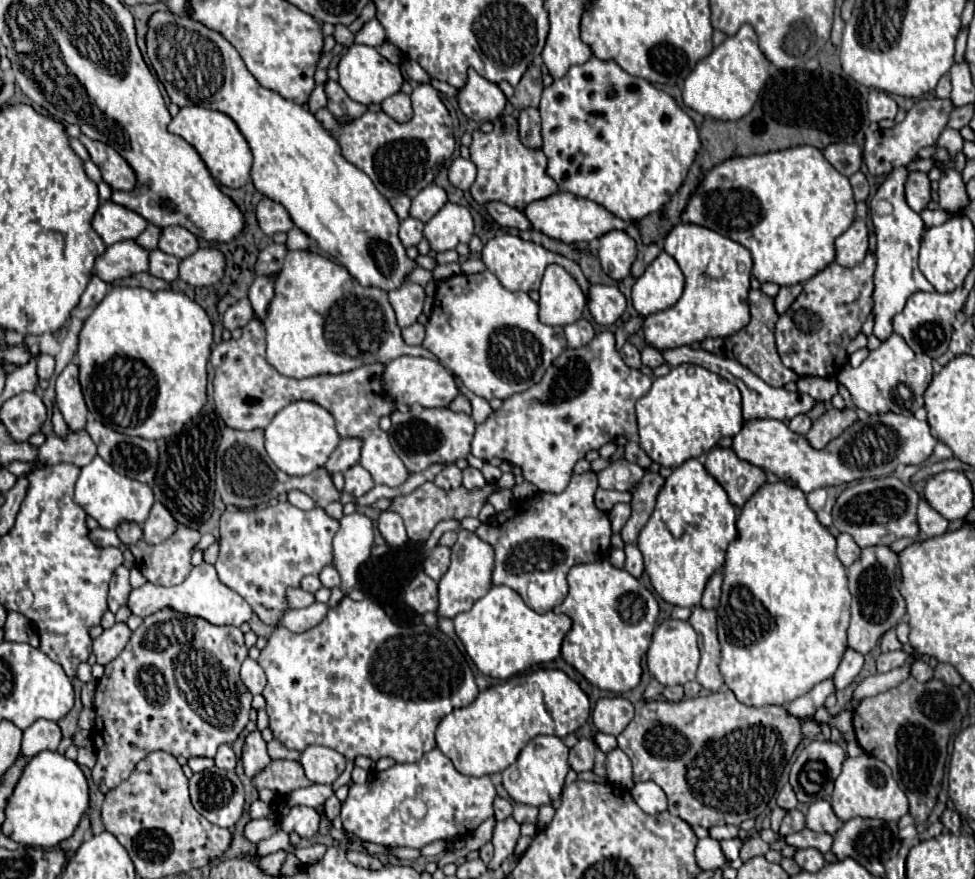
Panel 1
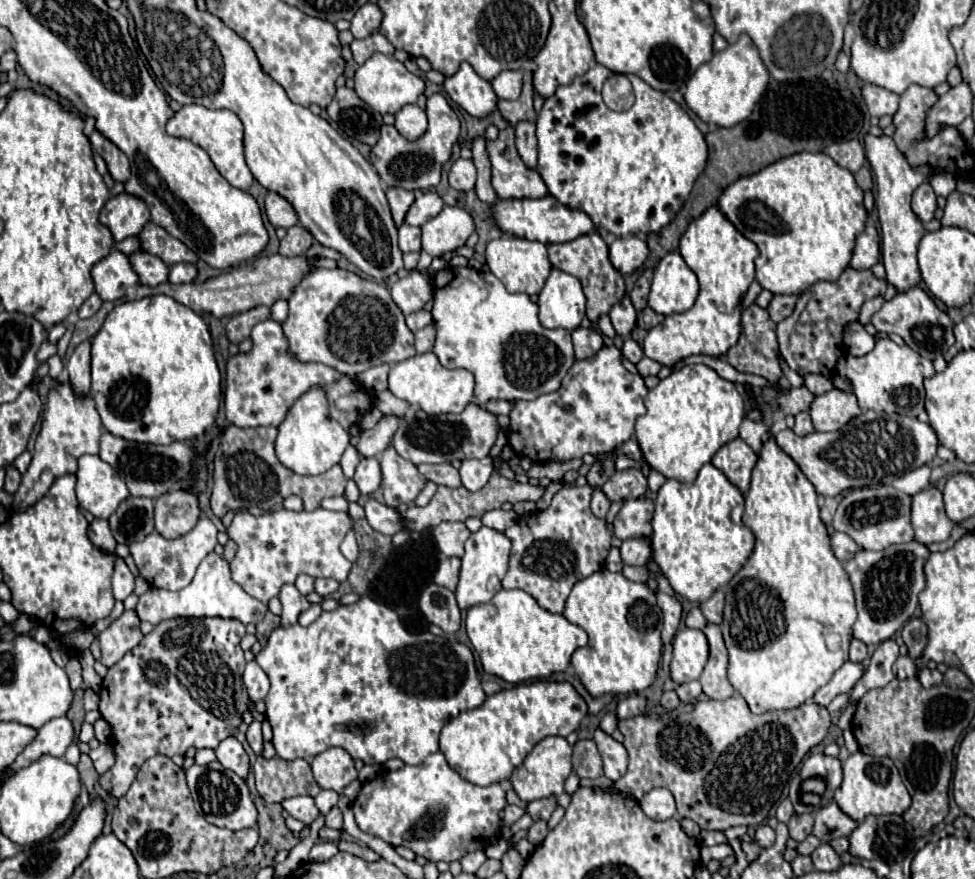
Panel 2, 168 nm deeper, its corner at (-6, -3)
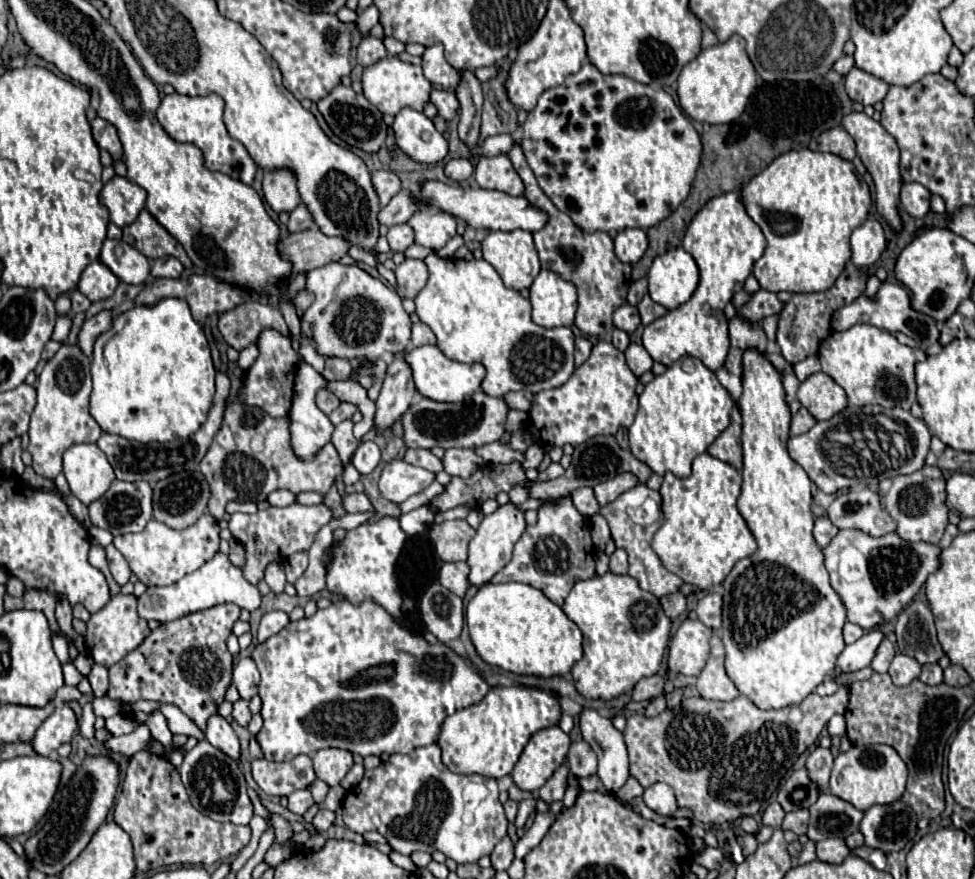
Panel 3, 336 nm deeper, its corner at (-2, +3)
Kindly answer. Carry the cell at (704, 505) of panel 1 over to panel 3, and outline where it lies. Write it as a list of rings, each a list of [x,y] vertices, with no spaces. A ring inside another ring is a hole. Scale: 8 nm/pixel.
[[[702,453],[694,459],[692,473],[686,479],[678,479],[672,473],[664,475],[660,487],[664,517],[654,535],[652,549],[668,571],[696,589],[708,591],[720,585],[738,561],[756,551],[756,539],[736,507],[740,485],[742,475],[710,453]]]

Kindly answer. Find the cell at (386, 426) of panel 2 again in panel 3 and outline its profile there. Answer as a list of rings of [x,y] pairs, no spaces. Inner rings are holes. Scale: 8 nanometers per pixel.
[[[396,355],[396,361],[388,365],[388,373],[384,377],[380,397],[376,401],[376,415],[374,415],[374,427],[378,431],[386,431],[392,427],[394,421],[398,421],[404,411],[410,407],[410,401],[416,393],[412,373],[408,363],[402,355]]]

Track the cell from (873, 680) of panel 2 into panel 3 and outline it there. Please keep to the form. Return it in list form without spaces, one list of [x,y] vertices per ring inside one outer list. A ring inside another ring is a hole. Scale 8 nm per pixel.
[[[884,639],[884,641],[880,643],[880,647],[878,647],[872,663],[870,663],[872,671],[874,671],[874,673],[886,673],[892,657],[894,657],[894,645],[892,645],[888,639]]]

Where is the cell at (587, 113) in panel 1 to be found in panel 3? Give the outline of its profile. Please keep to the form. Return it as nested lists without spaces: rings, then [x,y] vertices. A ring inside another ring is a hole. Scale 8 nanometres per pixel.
[[[588,61],[560,87],[540,95],[538,105],[522,125],[520,143],[548,199],[584,231],[606,233],[628,227],[648,229],[670,217],[686,199],[702,155],[698,131],[664,89],[638,83],[626,75],[604,75]]]

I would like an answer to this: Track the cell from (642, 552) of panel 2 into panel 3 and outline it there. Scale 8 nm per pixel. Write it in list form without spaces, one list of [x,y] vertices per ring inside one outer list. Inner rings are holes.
[[[616,549],[610,557],[610,571],[612,573],[628,573],[628,555],[624,549]]]

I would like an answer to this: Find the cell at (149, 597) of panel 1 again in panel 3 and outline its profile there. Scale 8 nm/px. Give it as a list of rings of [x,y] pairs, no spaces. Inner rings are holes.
[[[216,553],[208,563],[204,563],[194,573],[182,577],[178,583],[166,585],[166,587],[148,587],[146,593],[138,597],[138,615],[146,621],[156,619],[164,623],[164,621],[174,621],[178,617],[194,613],[194,611],[210,609],[220,603],[236,603],[240,609],[254,611],[260,607],[260,601],[262,601],[262,595],[258,593],[258,589],[242,577],[242,571],[228,561],[228,555]]]

